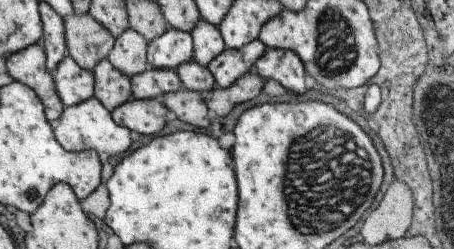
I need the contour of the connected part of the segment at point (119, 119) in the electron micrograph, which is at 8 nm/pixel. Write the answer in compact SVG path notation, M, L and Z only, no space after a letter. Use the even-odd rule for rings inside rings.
M132 98L111 112L114 123L140 135L156 135L167 125L168 109L162 98L138 100Z

